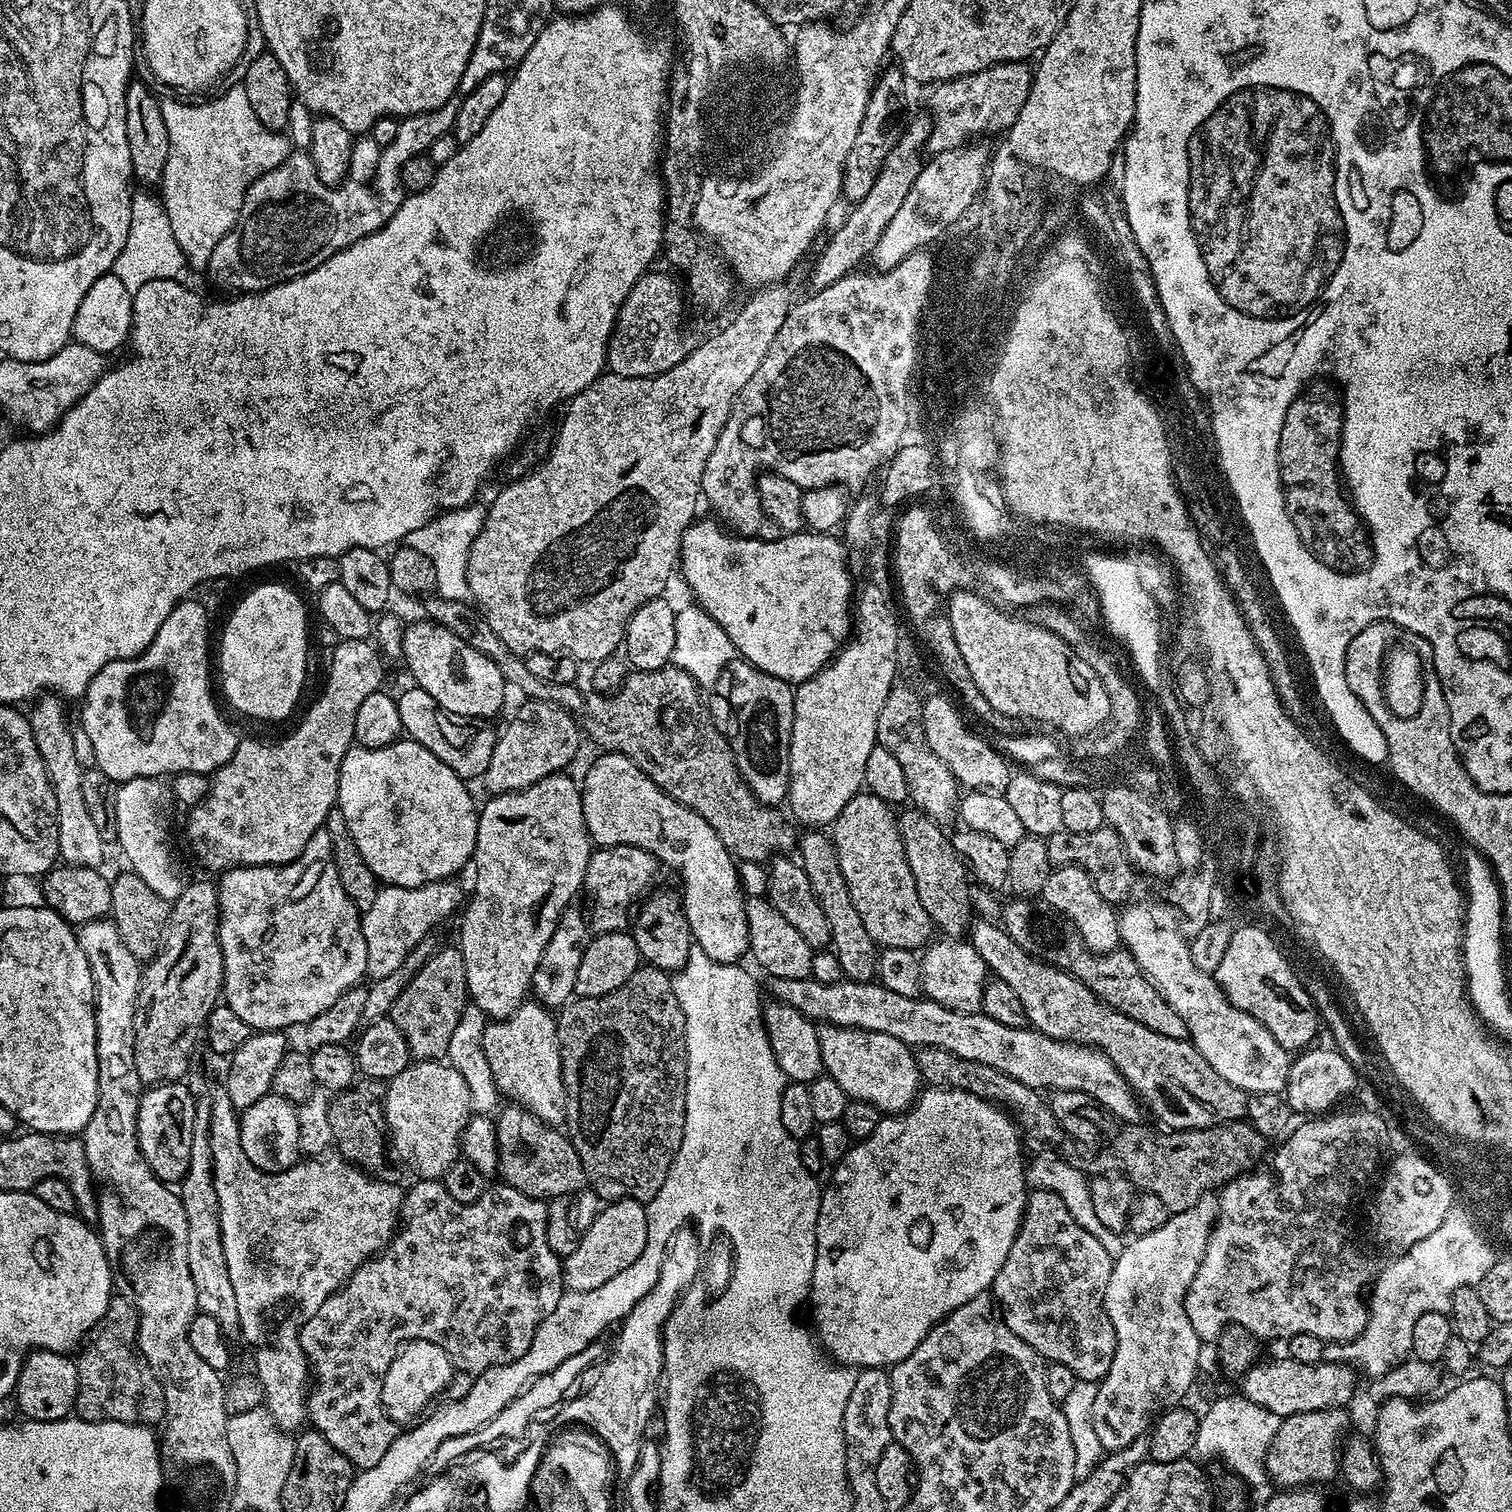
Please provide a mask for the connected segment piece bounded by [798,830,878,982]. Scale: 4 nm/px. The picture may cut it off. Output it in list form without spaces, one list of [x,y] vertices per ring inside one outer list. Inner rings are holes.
[[[808,830],[805,833],[798,840],[798,859],[806,870],[806,878],[810,878],[810,890],[814,898],[818,898],[818,906],[822,906],[822,914],[826,914],[832,939],[830,951],[838,958],[847,979],[871,981],[876,975],[878,946],[866,931],[862,914],[858,914],[854,898],[850,898],[850,890],[846,890],[846,878],[842,878],[836,845],[827,831]]]

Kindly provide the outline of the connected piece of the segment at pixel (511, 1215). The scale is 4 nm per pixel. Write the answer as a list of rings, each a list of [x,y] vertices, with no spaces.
[[[417,1179],[416,1185],[405,1191],[404,1204],[400,1208],[400,1219],[398,1221],[398,1234],[392,1237],[389,1244],[382,1251],[377,1252],[375,1256],[368,1259],[365,1264],[353,1273],[352,1277],[338,1289],[322,1306],[311,1309],[308,1321],[300,1324],[300,1340],[305,1358],[310,1365],[310,1387],[306,1397],[306,1416],[310,1421],[311,1427],[317,1432],[321,1432],[338,1450],[351,1462],[357,1469],[363,1470],[374,1466],[382,1459],[382,1454],[390,1450],[390,1442],[398,1435],[398,1424],[395,1420],[384,1412],[382,1400],[383,1379],[386,1378],[384,1369],[388,1367],[388,1361],[392,1357],[393,1348],[396,1348],[397,1341],[403,1340],[404,1336],[416,1336],[416,1343],[425,1343],[426,1338],[430,1342],[436,1343],[446,1352],[452,1360],[453,1382],[451,1391],[453,1393],[464,1395],[469,1392],[470,1386],[480,1377],[486,1369],[491,1368],[494,1364],[506,1364],[510,1360],[522,1358],[526,1350],[534,1342],[534,1334],[538,1326],[554,1310],[554,1306],[560,1301],[566,1289],[563,1282],[563,1270],[561,1268],[561,1257],[556,1255],[554,1250],[550,1250],[550,1242],[546,1238],[546,1222],[548,1221],[548,1205],[539,1196],[527,1196],[522,1194],[522,1190],[514,1190],[503,1182],[495,1186],[489,1186],[478,1198],[478,1202],[463,1204],[454,1202],[450,1194],[446,1194],[443,1183],[437,1180]]]

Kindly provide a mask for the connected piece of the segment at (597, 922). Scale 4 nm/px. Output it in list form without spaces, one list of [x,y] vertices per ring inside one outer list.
[[[623,844],[609,848],[597,847],[588,860],[582,889],[583,895],[592,899],[591,931],[596,934],[625,931],[629,927],[634,906],[639,905],[645,893],[653,887],[651,884],[659,872],[662,872],[660,861],[638,846]]]

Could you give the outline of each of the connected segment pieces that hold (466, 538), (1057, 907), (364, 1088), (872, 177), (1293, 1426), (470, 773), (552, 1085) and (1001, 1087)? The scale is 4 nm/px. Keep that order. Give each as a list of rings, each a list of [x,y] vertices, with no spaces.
[[[480,502],[467,504],[465,508],[451,508],[442,512],[430,522],[420,524],[418,530],[410,530],[407,547],[422,550],[430,562],[434,562],[434,574],[438,574],[436,592],[444,600],[465,600],[470,597],[470,586],[466,578],[470,546],[484,525],[485,505]]]
[[[1068,864],[1064,868],[1053,868],[1050,878],[1046,878],[1046,886],[1042,893],[1043,903],[1053,912],[1065,916],[1078,930],[1084,947],[1091,952],[1103,954],[1115,952],[1121,947],[1118,912],[1111,904],[1107,904],[1094,890],[1094,882],[1080,868]]]
[[[357,1079],[352,1087],[335,1093],[329,1102],[330,1127],[333,1130],[335,1151],[349,1164],[372,1170],[384,1160],[386,1150],[386,1125],[384,1098],[386,1084],[383,1080]]]
[[[891,66],[879,75],[869,91],[866,114],[863,115],[862,126],[859,128],[857,137],[854,138],[854,145],[850,146],[850,151],[844,163],[843,186],[841,193],[843,197],[855,204],[861,201],[870,188],[874,186],[879,175],[881,166],[888,152],[896,143],[898,132],[890,128],[896,112],[900,108],[898,98],[903,94],[906,86],[906,77],[899,67]]]
[[[1323,1408],[1302,1414],[1292,1413],[1283,1417],[1268,1447],[1266,1472],[1281,1489],[1320,1486],[1323,1480],[1337,1475],[1340,1467],[1340,1451],[1348,1428],[1348,1416],[1344,1408]]]
[[[409,686],[404,693],[399,693],[396,701],[398,714],[402,714],[402,726],[407,739],[417,740],[434,758],[446,762],[454,774],[458,774],[465,782],[483,777],[486,766],[490,766],[490,754],[494,754],[497,729],[492,729],[487,719],[454,716],[430,698],[426,690]]]
[[[526,1002],[514,1010],[505,1020],[493,1020],[485,1023],[482,1034],[482,1050],[486,1053],[486,1062],[490,1062],[490,1071],[494,1073],[496,1089],[505,1101],[520,1105],[542,1122],[560,1126],[568,1119],[566,1114],[566,1086],[562,1078],[560,1047],[556,1033],[556,1016],[544,1005]]]
[[[923,1048],[917,1051],[916,1064],[919,1066],[921,1079],[931,1087],[949,1087],[972,1093],[988,1103],[1001,1104],[1016,1122],[1023,1147],[1034,1154],[1057,1151],[1066,1142],[1060,1120],[1053,1114],[1049,1103],[1039,1097],[1035,1089],[1026,1086],[1009,1075],[1002,1074],[986,1063],[960,1059],[957,1055],[941,1048]]]

